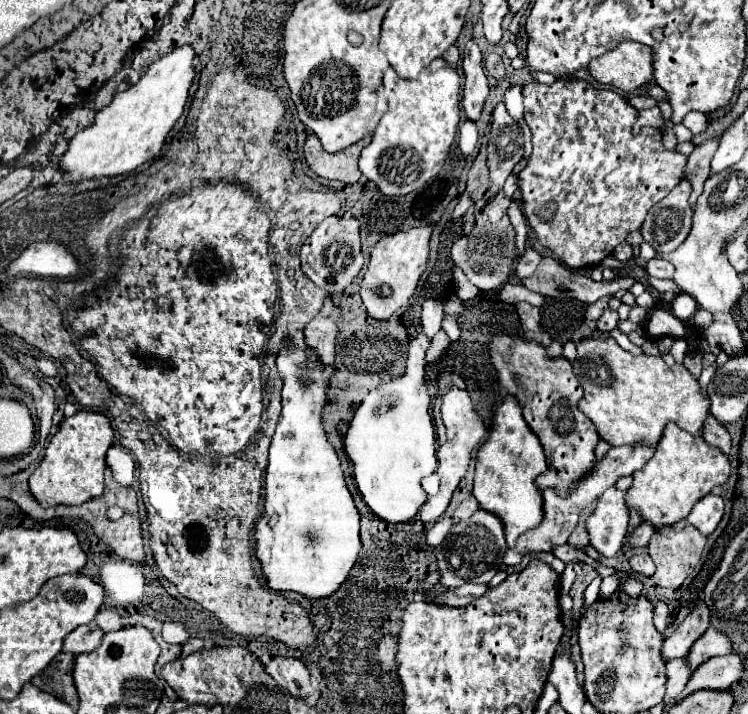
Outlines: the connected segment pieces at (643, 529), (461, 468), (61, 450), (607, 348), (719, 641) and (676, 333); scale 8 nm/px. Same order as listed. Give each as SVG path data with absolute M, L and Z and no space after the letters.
M642 523L642 525L632 533L632 539L628 541L628 545L630 545L632 549L642 549L642 547L648 545L652 533L654 533L654 527L652 527L650 523Z
M452 387L444 399L442 399L442 419L444 419L444 425L446 425L446 431L448 431L448 441L438 449L438 475L440 475L440 489L434 497L428 497L428 501L422 505L420 509L420 519L426 521L426 523L434 523L442 517L442 513L446 511L450 499L452 499L452 493L454 489L458 487L458 483L462 481L462 477L466 475L468 471L468 465L470 465L470 451L476 449L484 437L486 437L486 427L480 419L480 415L474 411L474 405L468 397L466 391L458 389L458 387Z
M78 411L60 423L58 433L50 439L44 459L30 475L30 493L44 507L52 505L80 505L88 499L100 497L104 491L106 449L112 445L114 431L108 417L94 411Z
M590 337L576 343L576 359L572 367L584 389L580 411L592 419L598 437L612 447L634 445L638 441L656 447L668 421L674 421L688 433L702 435L702 425L710 411L710 399L700 393L698 381L682 363L668 367L660 355L632 355L612 337Z
M706 629L702 633L702 637L692 645L692 649L688 651L686 655L686 661L690 665L690 669L694 671L700 663L708 661L710 657L716 657L716 655L728 655L732 653L732 647L730 647L730 641L724 633L718 633L714 629Z
M654 309L648 319L646 333L654 339L658 339L658 337L684 337L686 329L684 329L684 323L680 319L676 319L670 311Z

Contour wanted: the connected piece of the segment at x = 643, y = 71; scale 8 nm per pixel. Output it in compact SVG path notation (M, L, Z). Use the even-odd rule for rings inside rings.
M622 41L616 49L592 59L588 71L602 85L634 91L652 81L652 53L642 43Z

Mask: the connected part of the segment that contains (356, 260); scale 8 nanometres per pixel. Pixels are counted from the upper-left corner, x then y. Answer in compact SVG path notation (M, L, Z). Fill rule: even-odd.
M328 217L324 219L314 233L304 241L300 249L300 267L310 281L314 281L318 287L324 287L330 297L334 299L338 293L342 293L354 277L360 273L364 265L364 257L360 253L360 223L354 217Z

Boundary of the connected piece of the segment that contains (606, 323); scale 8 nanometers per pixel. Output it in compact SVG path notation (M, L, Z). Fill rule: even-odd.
M606 309L604 315L598 319L598 331L602 333L610 333L616 325L618 325L618 313L612 309Z

